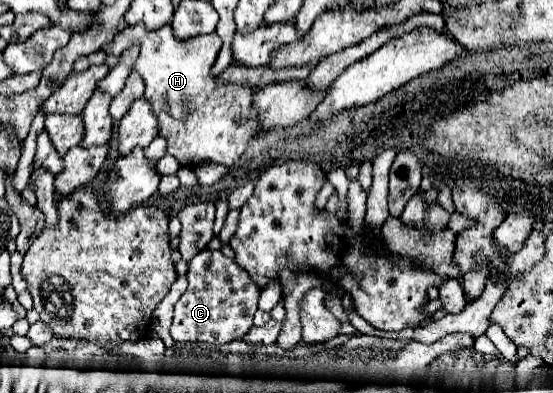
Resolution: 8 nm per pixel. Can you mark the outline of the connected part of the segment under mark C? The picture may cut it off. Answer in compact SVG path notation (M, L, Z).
M207 248L191 260L187 278L189 288L175 304L171 324L171 336L175 342L209 342L221 346L241 340L251 330L261 290L233 258L223 256L221 250Z

